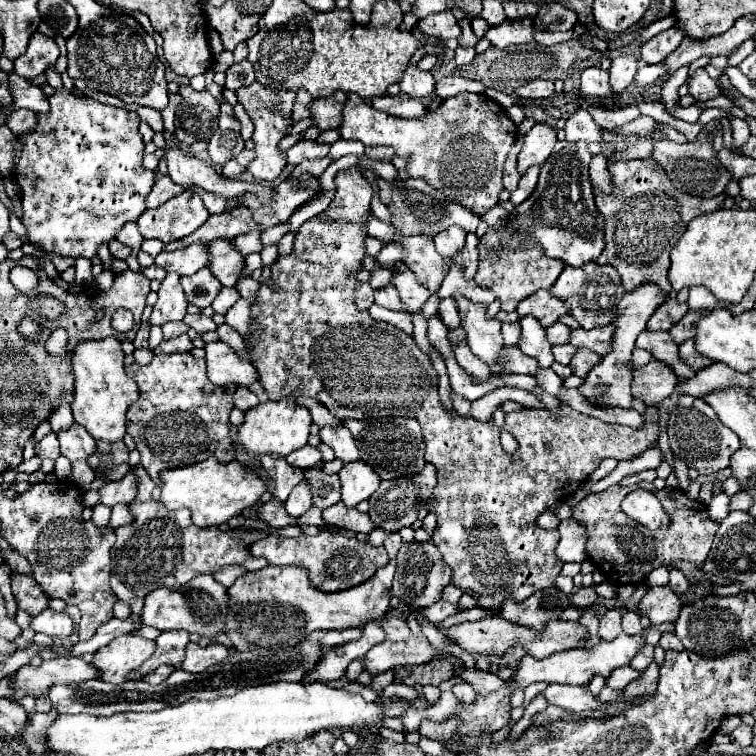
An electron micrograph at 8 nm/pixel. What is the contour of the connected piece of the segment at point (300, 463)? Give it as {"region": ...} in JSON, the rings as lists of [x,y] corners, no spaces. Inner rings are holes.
{"region":[[[305,445],[297,451],[293,451],[291,455],[287,455],[287,461],[299,469],[311,469],[315,463],[321,463],[321,451],[317,447]]]}

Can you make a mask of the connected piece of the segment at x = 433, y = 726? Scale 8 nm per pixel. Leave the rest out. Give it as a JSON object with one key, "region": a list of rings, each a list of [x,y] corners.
{"region":[[[425,719],[421,723],[419,733],[429,737],[429,739],[443,739],[443,737],[451,735],[451,731],[455,731],[455,727],[459,727],[459,723],[455,723],[455,719],[447,719],[447,721],[441,721],[441,723]]]}

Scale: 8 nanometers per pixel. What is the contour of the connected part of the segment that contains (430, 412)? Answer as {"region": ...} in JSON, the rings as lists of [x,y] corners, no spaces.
{"region":[[[351,167],[347,171],[339,171],[335,175],[335,199],[331,201],[331,205],[325,209],[325,217],[329,217],[329,221],[319,221],[319,219],[311,219],[307,223],[301,225],[297,237],[295,237],[295,247],[291,251],[291,255],[287,257],[279,257],[273,265],[271,265],[271,281],[273,285],[263,285],[257,293],[257,305],[261,307],[261,313],[253,319],[253,323],[249,325],[249,335],[245,337],[245,347],[249,349],[251,353],[251,363],[255,365],[257,373],[259,373],[259,381],[263,385],[263,389],[267,391],[269,399],[271,401],[277,401],[277,399],[285,399],[285,397],[299,397],[299,395],[305,395],[305,397],[313,397],[317,399],[319,403],[323,403],[335,417],[339,419],[371,419],[371,417],[385,417],[385,415],[403,415],[403,417],[415,417],[423,429],[423,439],[425,439],[425,459],[427,463],[433,463],[435,469],[437,469],[437,485],[435,485],[435,499],[437,503],[433,505],[433,513],[437,515],[437,527],[433,531],[433,543],[437,545],[437,549],[441,551],[445,563],[453,569],[453,585],[457,585],[459,589],[463,589],[465,593],[477,597],[477,607],[489,611],[491,615],[499,615],[503,603],[507,599],[515,599],[515,601],[525,601],[529,595],[533,595],[535,591],[543,589],[543,587],[551,587],[555,577],[561,573],[561,567],[563,567],[563,561],[555,555],[555,547],[559,543],[559,531],[545,531],[541,529],[535,521],[537,517],[551,509],[555,503],[567,499],[569,495],[573,495],[583,483],[585,479],[589,477],[589,473],[593,473],[599,463],[605,459],[605,457],[613,457],[617,461],[623,461],[623,459],[633,459],[637,455],[641,455],[643,451],[647,451],[649,447],[657,445],[657,439],[659,439],[659,425],[657,425],[657,407],[647,407],[647,411],[643,413],[643,425],[639,429],[633,429],[633,427],[625,427],[625,425],[609,425],[609,423],[603,423],[595,417],[589,417],[589,415],[583,415],[583,413],[577,413],[575,409],[567,407],[567,405],[561,405],[561,417],[559,419],[553,419],[547,409],[525,409],[525,411],[513,411],[513,413],[507,413],[505,417],[505,425],[503,429],[509,431],[517,441],[519,441],[519,449],[515,455],[507,455],[503,453],[501,445],[499,445],[499,433],[501,429],[495,427],[493,423],[479,423],[477,419],[475,421],[467,421],[463,419],[459,413],[451,413],[447,411],[443,405],[441,405],[441,399],[439,399],[439,393],[437,393],[437,375],[435,375],[435,369],[429,361],[429,357],[415,345],[413,337],[399,331],[397,327],[385,323],[385,321],[375,321],[369,311],[363,311],[363,309],[357,309],[355,305],[355,285],[357,285],[357,271],[361,271],[361,259],[365,257],[365,249],[363,249],[363,241],[365,241],[365,233],[363,233],[363,223],[367,221],[369,217],[369,205],[371,205],[371,195],[373,195],[373,189],[369,185],[369,181],[363,177],[363,173],[357,169],[357,167]]]}

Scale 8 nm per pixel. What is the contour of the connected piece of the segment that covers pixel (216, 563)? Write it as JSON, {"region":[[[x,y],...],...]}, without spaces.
{"region":[[[137,465],[133,471],[139,479],[139,493],[129,503],[129,511],[135,521],[115,529],[117,541],[111,549],[109,577],[115,595],[131,605],[133,615],[141,613],[145,597],[159,587],[179,591],[193,577],[203,573],[211,575],[223,565],[243,565],[247,569],[263,569],[269,565],[267,559],[253,557],[243,543],[231,541],[229,535],[219,531],[217,527],[195,527],[191,523],[189,509],[169,511],[159,501],[153,501],[153,483],[147,479],[147,471],[143,471],[141,465]]]}

